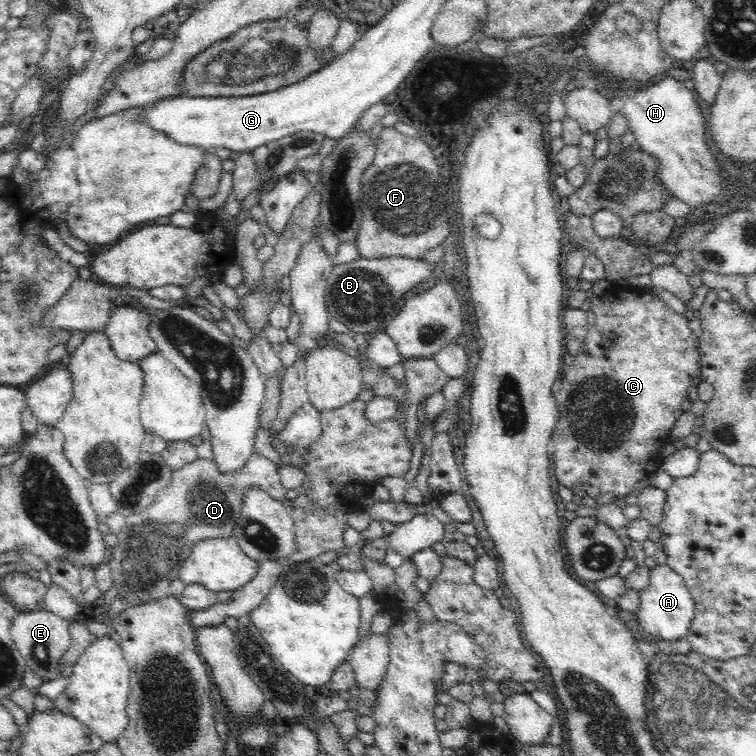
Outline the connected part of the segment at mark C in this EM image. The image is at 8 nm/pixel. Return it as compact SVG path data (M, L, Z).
M613 285L604 296L592 298L591 309L586 311L586 314L588 317L588 330L582 348L574 355L572 365L563 367L558 387L552 391L556 410L558 410L558 418L551 436L552 460L556 467L554 468L554 477L556 477L559 485L566 487L572 494L578 495L582 499L590 497L596 501L599 496L612 495L612 497L624 501L626 496L634 492L636 486L641 482L618 482L618 478L620 478L618 466L622 466L622 468L626 466L628 476L636 478L630 472L630 468L634 466L634 460L640 460L642 454L646 454L650 450L654 450L658 455L661 446L668 444L670 430L672 430L672 426L675 425L678 417L683 413L681 404L687 398L688 388L703 381L701 364L699 363L698 343L695 343L694 336L688 329L688 320L683 315L677 315L668 309L668 305L659 299L658 295L653 295L640 288L622 288Z

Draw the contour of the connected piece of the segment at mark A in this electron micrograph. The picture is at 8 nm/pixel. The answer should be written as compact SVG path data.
M656 565L649 576L648 586L639 592L640 604L635 615L644 632L656 636L660 644L668 646L671 640L687 636L695 613L695 604L684 580L668 565Z

